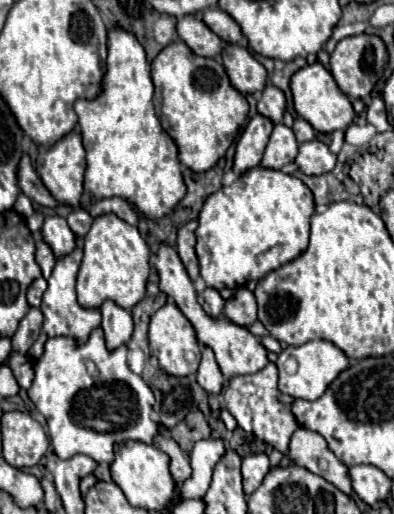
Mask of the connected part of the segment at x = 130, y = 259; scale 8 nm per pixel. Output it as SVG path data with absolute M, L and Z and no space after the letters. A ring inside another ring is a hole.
M116 214L98 216L92 222L90 232L84 238L84 260L78 272L78 304L82 308L100 308L104 300L120 304L124 310L132 310L146 294L146 282L150 274L150 250L136 226L126 224Z

